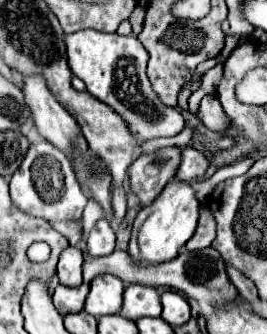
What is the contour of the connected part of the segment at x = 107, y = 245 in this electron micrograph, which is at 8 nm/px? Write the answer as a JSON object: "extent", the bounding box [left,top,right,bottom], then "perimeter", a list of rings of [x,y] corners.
{"extent":[87,219,115,257],"perimeter":[[[101,219],[87,237],[87,253],[91,257],[103,257],[111,255],[113,251],[115,251],[115,231],[109,221]]]}

